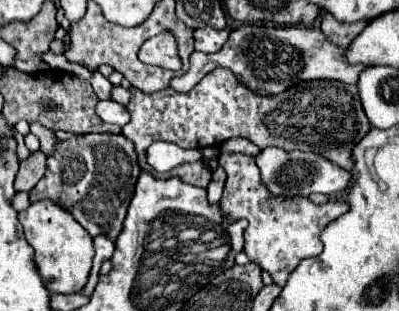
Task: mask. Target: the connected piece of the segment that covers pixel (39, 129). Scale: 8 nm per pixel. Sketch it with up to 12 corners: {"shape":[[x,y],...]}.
{"shape":[[31,124],[31,132],[41,140],[41,152],[51,156],[59,142],[55,132],[41,124]]}

